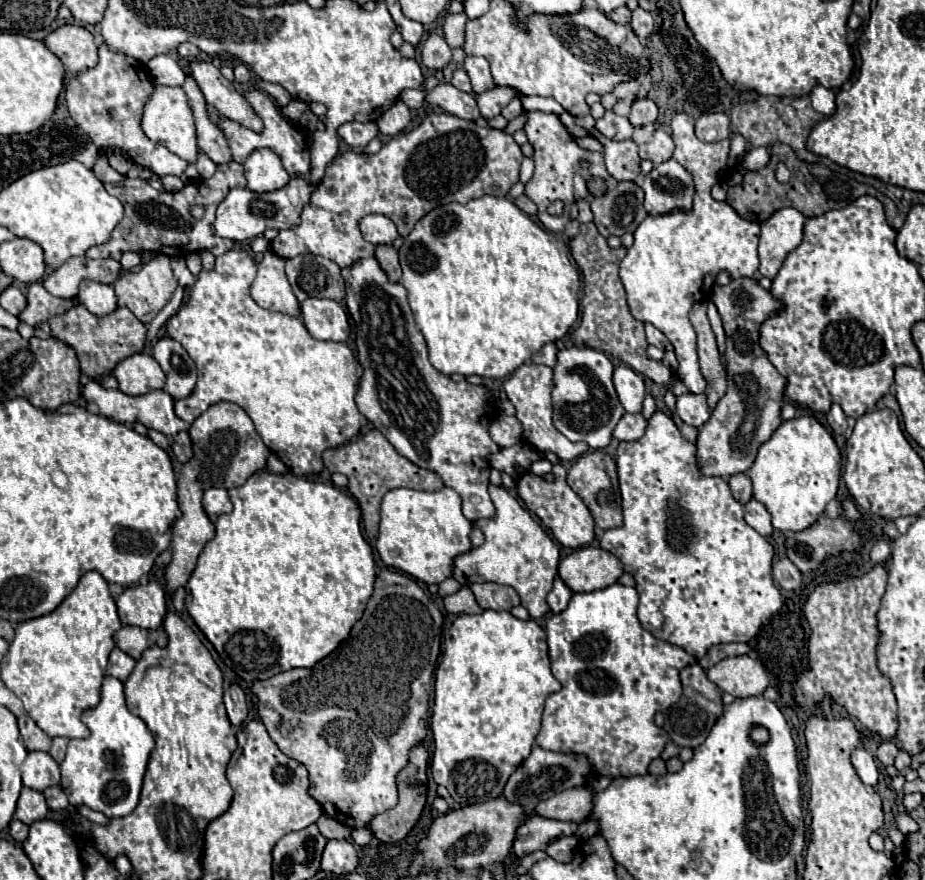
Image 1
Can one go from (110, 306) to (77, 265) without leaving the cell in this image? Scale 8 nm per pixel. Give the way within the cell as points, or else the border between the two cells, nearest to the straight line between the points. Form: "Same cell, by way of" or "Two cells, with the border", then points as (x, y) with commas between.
Two cells, with the border (76, 300), (79, 292), (79, 285), (84, 280), (95, 280), (96, 282), (102, 282), (102, 284), (113, 285)

